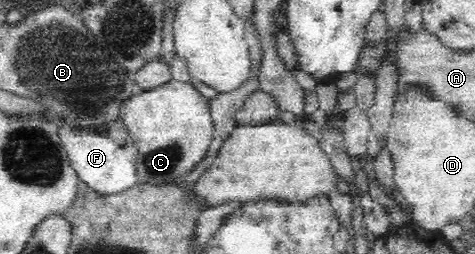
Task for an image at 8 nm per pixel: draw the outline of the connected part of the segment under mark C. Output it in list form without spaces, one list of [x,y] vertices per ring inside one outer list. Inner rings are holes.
[[[174,79],[127,99],[121,107],[119,122],[126,127],[128,139],[138,149],[136,182],[152,186],[170,186],[181,182],[207,158],[214,133],[206,97],[191,83]]]

